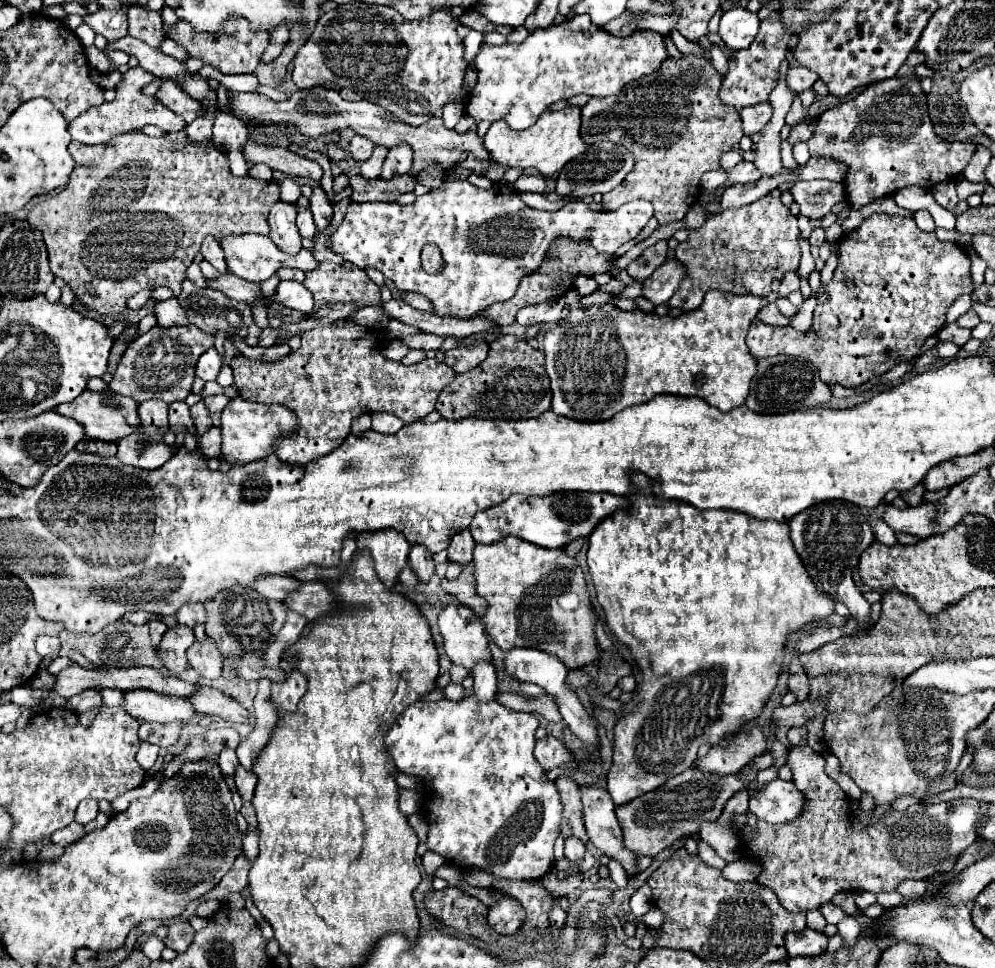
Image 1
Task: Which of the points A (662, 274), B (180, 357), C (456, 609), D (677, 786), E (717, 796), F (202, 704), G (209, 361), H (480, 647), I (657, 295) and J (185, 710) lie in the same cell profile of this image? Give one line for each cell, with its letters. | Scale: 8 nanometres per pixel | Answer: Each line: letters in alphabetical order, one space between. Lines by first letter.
A I
B
C H
D E
F
G
J

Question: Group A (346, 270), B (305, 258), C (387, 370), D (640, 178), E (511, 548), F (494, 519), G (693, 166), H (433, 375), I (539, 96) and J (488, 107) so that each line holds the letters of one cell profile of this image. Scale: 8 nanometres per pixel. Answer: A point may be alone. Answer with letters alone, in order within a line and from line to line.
A
B
C H
D G
E
F
I J

